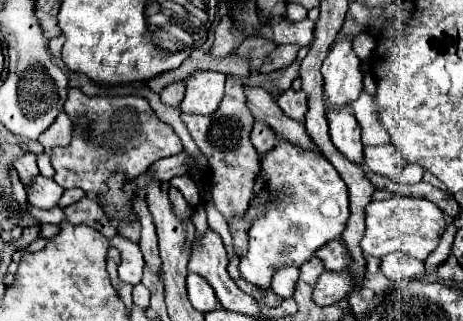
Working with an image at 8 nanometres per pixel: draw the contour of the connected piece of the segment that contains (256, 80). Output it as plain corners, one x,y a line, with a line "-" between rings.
295,60
291,66
287,68
281,68
281,70
275,70
275,72
269,72
269,74
261,74
261,72
253,72
247,80
249,86
261,86
265,88
273,98
277,98
281,92
289,90
291,88
291,82
299,76
299,66
301,62

